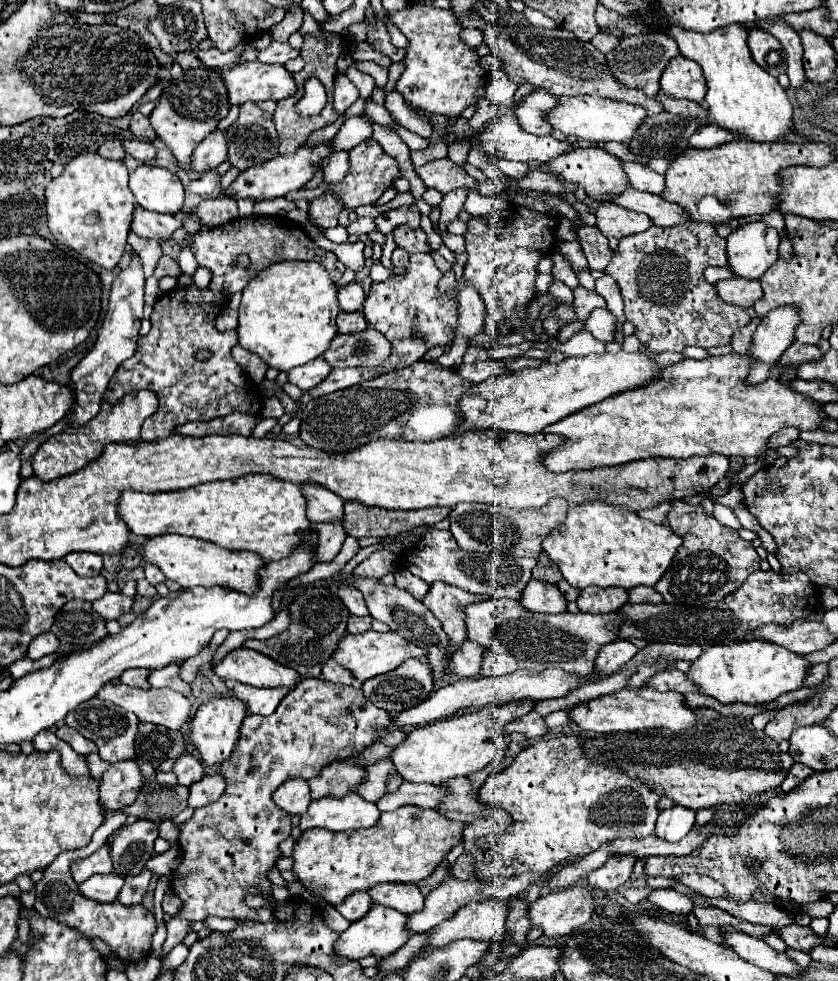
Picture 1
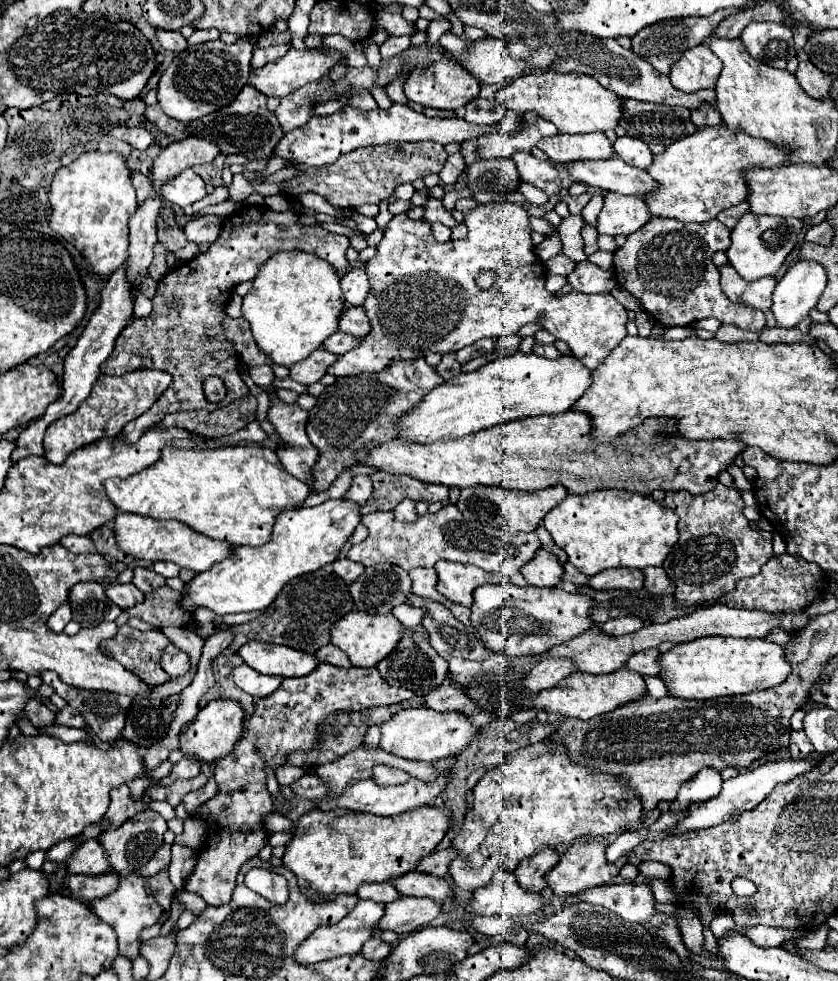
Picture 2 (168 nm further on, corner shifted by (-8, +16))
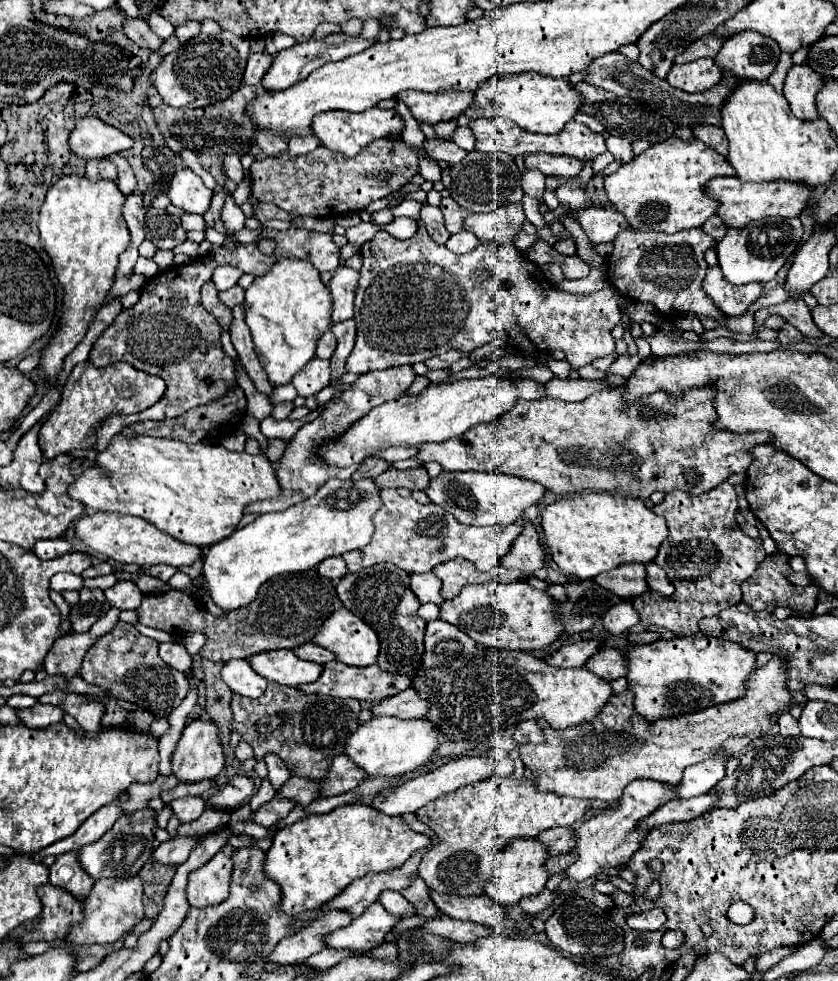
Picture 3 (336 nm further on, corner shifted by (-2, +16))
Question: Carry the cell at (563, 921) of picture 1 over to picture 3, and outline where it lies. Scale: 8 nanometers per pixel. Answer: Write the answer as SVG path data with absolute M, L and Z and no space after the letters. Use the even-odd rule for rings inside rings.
M635 780L627 784L621 796L621 806L613 810L603 810L597 816L585 820L579 828L575 828L575 848L571 850L577 860L565 870L565 876L573 882L585 882L597 874L601 874L605 868L619 868L625 866L631 854L635 854L647 836L647 828L643 828L641 820L649 816L655 808L659 808L663 802L669 802L675 796L677 788L671 788L667 784L659 784L655 780Z

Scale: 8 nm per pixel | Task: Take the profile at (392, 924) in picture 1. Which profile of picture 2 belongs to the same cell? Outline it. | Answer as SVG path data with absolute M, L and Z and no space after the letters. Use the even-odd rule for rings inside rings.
M359 900L355 904L355 908L337 924L331 926L321 926L317 928L317 932L309 934L297 948L295 952L295 962L297 964L317 964L321 960L331 960L343 954L357 954L361 952L361 946L373 936L373 932L369 932L369 928L373 928L373 924L377 924L377 920L381 920L381 912L385 912L383 904L377 904L373 900Z

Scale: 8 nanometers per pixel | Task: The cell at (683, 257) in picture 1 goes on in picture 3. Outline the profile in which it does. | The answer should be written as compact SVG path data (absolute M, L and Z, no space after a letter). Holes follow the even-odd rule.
M627 228L613 240L613 246L615 250L607 260L607 278L625 298L649 302L663 316L693 312L713 318L719 326L727 326L727 314L703 292L705 270L709 268L703 254L709 248L717 248L717 240L705 234L703 228L689 228L675 234L633 232L633 228Z

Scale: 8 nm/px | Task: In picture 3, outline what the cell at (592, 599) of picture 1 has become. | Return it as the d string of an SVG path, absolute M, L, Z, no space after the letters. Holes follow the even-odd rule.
M625 564L611 572L603 572L595 578L595 582L621 598L635 598L647 592L645 582L645 566L643 564Z

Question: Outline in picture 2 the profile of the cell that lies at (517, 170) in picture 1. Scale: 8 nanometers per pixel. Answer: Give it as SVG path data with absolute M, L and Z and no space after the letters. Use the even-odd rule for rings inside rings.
M517 152L517 158L513 158L517 164L517 170L521 174L523 182L529 182L537 188L541 188L547 196L559 194L561 180L555 170L555 166L549 160L539 160L531 156L529 152Z

